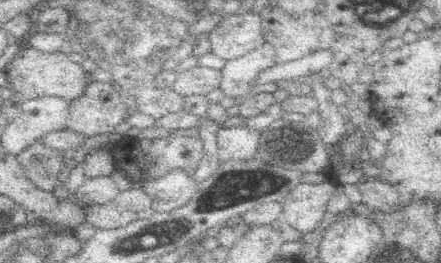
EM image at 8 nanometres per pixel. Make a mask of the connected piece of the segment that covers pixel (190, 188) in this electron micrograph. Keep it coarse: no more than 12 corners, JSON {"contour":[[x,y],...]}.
{"contour":[[177,170],[143,186],[153,210],[171,212],[193,196],[195,180]]}

